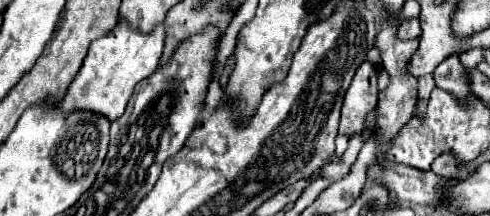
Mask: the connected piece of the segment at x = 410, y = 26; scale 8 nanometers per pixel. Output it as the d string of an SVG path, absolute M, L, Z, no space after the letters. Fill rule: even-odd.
M401 20L401 26L399 26L399 34L397 34L401 40L411 40L411 38L419 38L421 36L421 26L419 26L419 20Z

